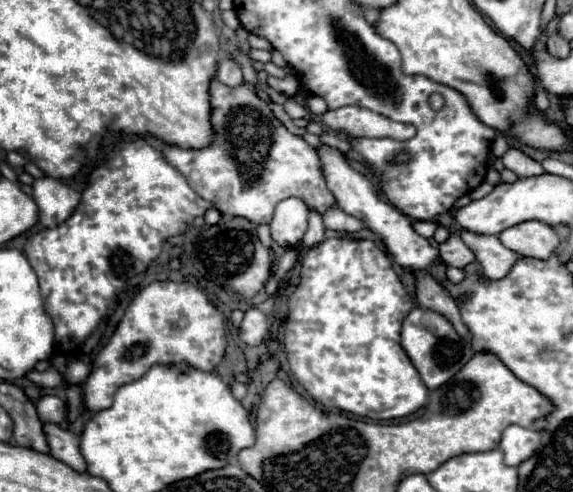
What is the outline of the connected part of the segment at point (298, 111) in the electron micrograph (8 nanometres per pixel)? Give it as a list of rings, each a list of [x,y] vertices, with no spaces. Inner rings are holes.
[[[287,98],[287,102],[283,104],[283,108],[285,108],[285,112],[287,112],[291,118],[307,118],[307,120],[311,120],[309,110],[305,110],[303,106],[299,106],[293,98]]]

